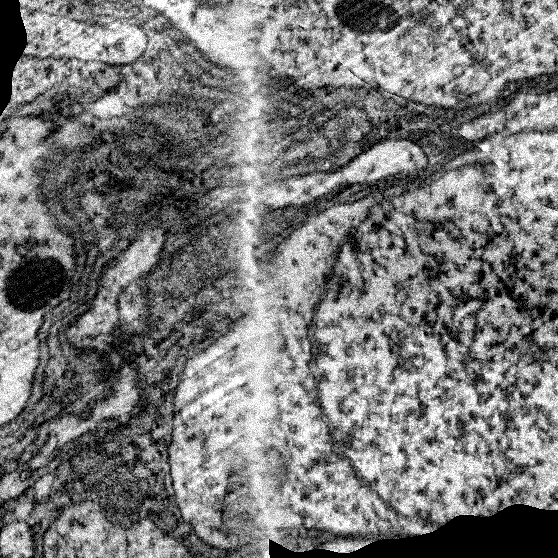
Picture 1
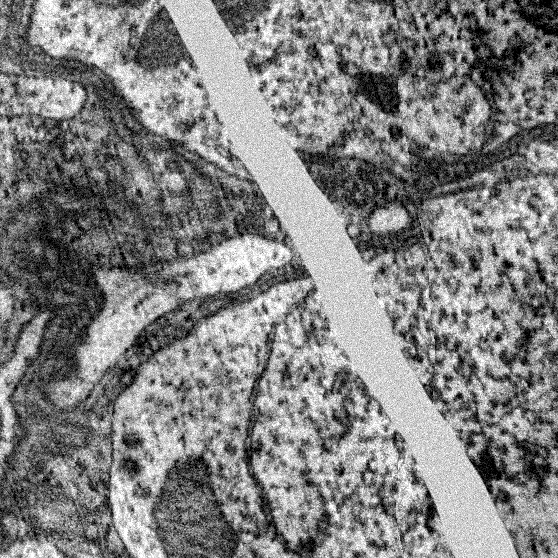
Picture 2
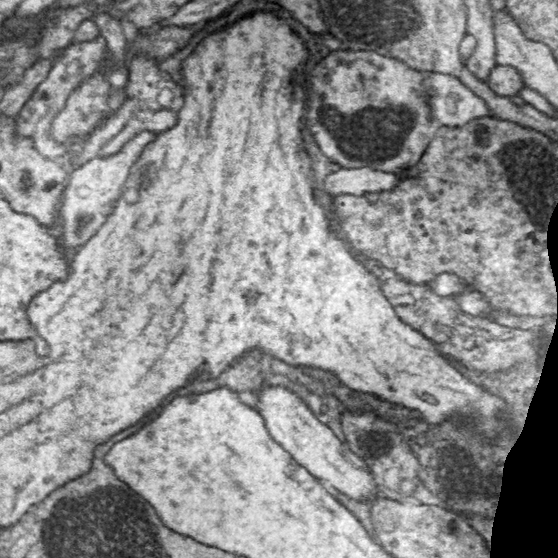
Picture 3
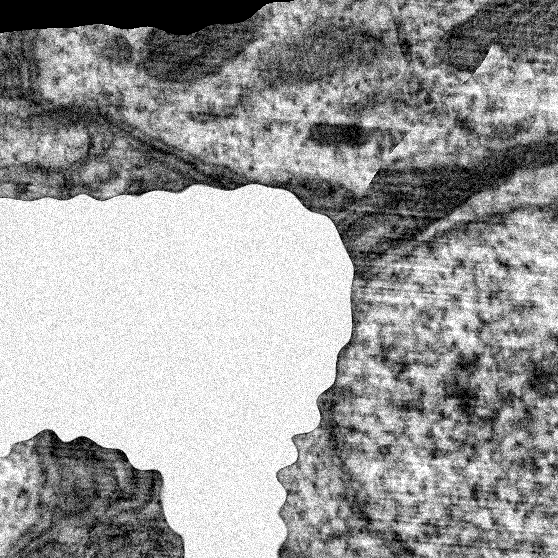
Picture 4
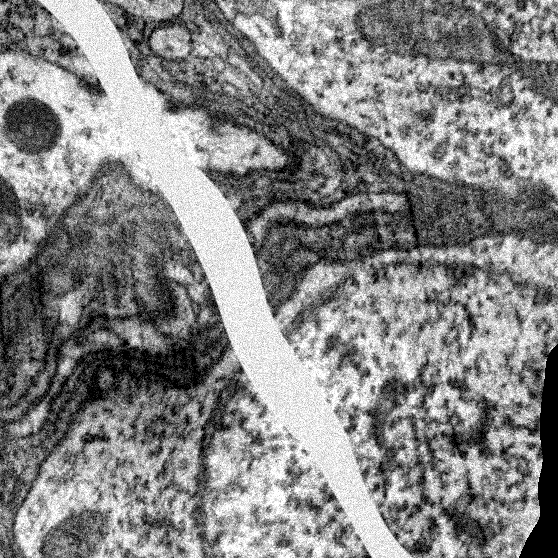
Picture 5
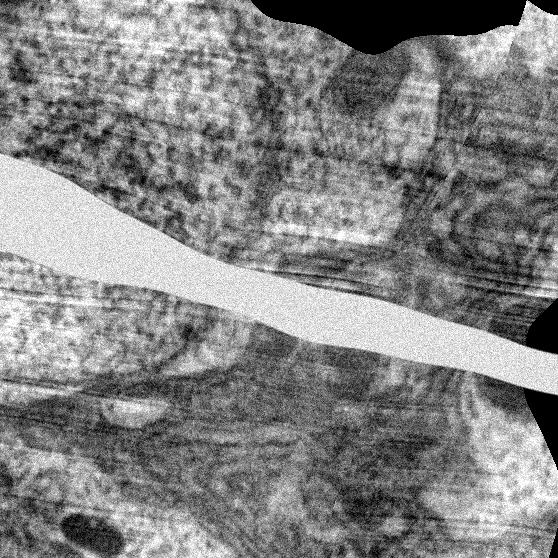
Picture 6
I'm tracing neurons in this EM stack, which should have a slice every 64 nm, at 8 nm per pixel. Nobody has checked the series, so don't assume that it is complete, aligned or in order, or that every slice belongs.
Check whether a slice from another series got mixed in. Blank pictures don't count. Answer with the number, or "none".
3

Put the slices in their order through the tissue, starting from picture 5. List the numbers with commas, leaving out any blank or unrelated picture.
5, 4, 6, 1, 2

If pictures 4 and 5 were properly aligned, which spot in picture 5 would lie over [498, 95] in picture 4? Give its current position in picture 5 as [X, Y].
[545, 157]

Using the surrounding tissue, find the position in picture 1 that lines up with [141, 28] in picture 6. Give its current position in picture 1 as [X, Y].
[483, 475]

